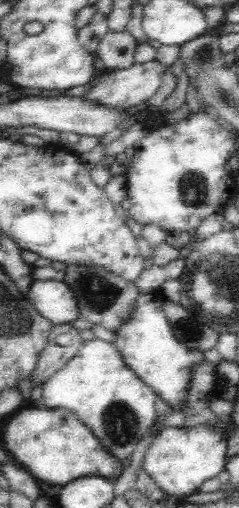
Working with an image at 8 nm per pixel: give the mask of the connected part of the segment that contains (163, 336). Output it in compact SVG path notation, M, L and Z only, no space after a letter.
M157 291L141 293L131 317L117 330L114 346L120 351L124 362L158 398L171 409L181 411L187 405L193 368L205 359L201 350L188 348L178 339L163 311L163 301L164 297Z

